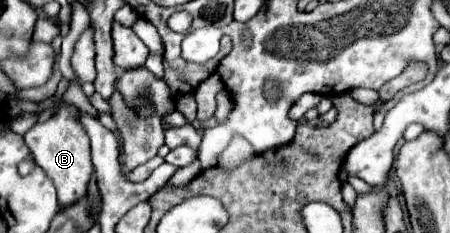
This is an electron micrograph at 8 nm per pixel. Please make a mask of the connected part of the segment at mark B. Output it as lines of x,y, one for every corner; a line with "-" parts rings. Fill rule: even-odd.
60,103
58,109
46,121
36,123
26,135
26,145
32,151
36,165
40,165
46,175
54,181
58,191
60,207
68,207
80,201
86,195
86,187
92,175
92,161
90,161
90,139
86,129
80,123
80,109
70,103

